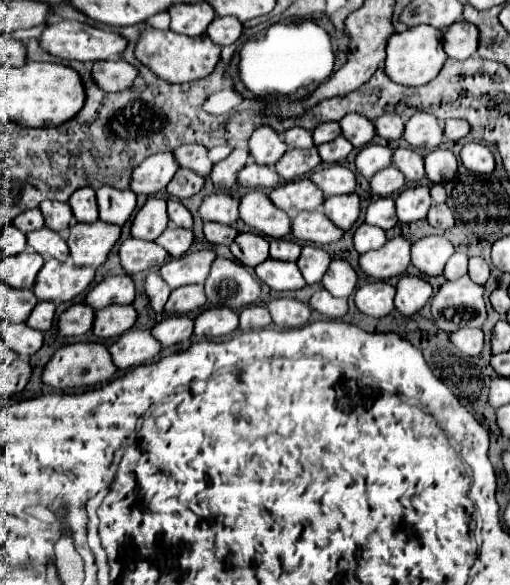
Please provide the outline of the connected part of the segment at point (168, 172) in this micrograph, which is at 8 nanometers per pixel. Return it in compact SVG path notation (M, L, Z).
M156 153L150 155L144 163L140 163L130 175L130 189L136 195L152 195L164 191L168 181L178 171L178 163L172 153Z

